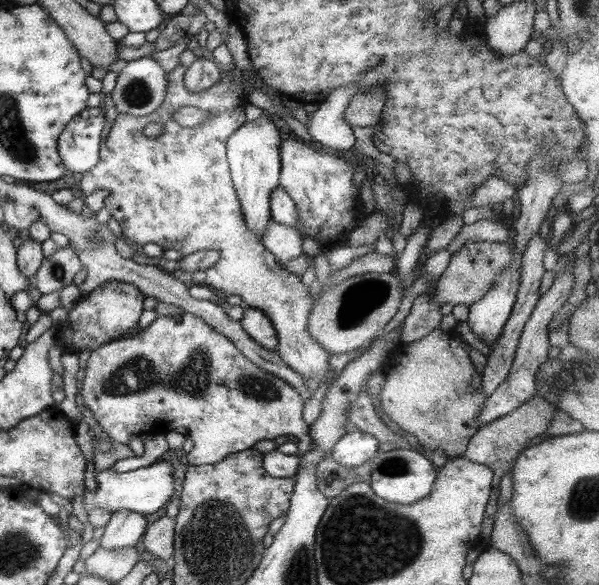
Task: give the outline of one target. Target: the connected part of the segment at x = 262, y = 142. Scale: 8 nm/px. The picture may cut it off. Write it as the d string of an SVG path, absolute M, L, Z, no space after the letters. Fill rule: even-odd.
M266 115L246 121L227 140L227 160L247 229L263 237L271 218L271 193L279 187L283 133Z

